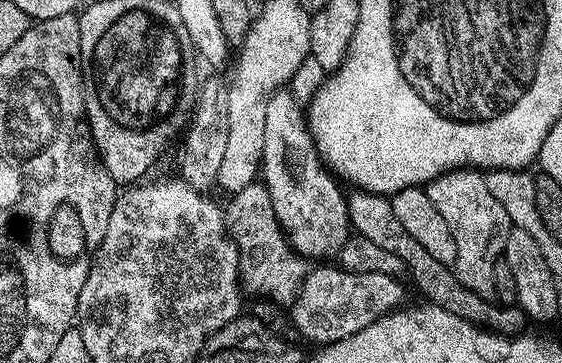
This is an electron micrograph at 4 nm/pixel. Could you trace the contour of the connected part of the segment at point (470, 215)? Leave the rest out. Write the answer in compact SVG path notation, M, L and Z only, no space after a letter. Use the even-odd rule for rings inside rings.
M477 168L449 170L447 174L433 178L428 190L440 216L444 216L444 224L452 231L452 240L456 240L454 275L464 288L472 288L476 296L493 299L496 264L502 258L502 249L512 227L508 212L504 212L504 207L492 197L492 192L488 192L485 173Z

